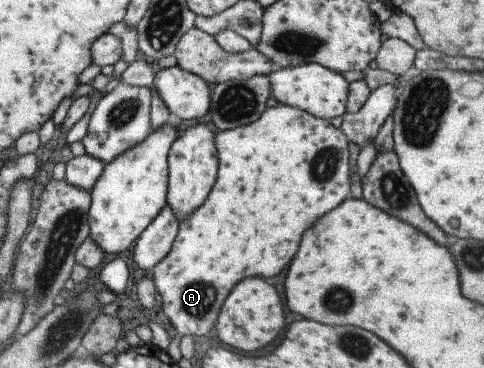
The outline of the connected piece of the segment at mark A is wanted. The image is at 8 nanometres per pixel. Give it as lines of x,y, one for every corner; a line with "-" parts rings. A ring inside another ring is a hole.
280,104
273,108
265,108
259,118
246,126
234,127
225,131
218,131
215,134
215,148
217,148
217,174
209,194
199,208
195,208
189,216
185,216
178,224
178,230
169,248
169,252
151,268
151,279
156,289
157,307
171,323
173,330
177,332
177,336
210,336
213,333
213,326
217,320
217,314
229,295
234,285
247,276
257,276
258,278
273,278
277,276
287,262
291,260
293,254
297,251
301,234
325,212
333,210
335,206
339,206
346,197
349,196
349,154
346,137
341,133
340,129
333,128
326,119
316,118
311,114
298,110
297,108

